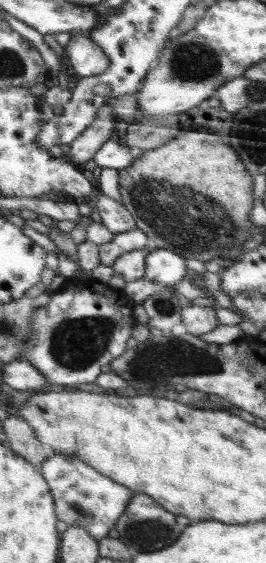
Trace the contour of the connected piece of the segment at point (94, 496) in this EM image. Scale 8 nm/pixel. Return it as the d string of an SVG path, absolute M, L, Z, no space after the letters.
M54 453L46 457L41 470L45 470L45 478L49 478L49 486L53 486L53 498L57 498L57 518L61 518L61 522L65 522L69 528L83 528L98 543L108 537L109 530L116 525L134 495L130 487L101 474L84 459L67 453Z

